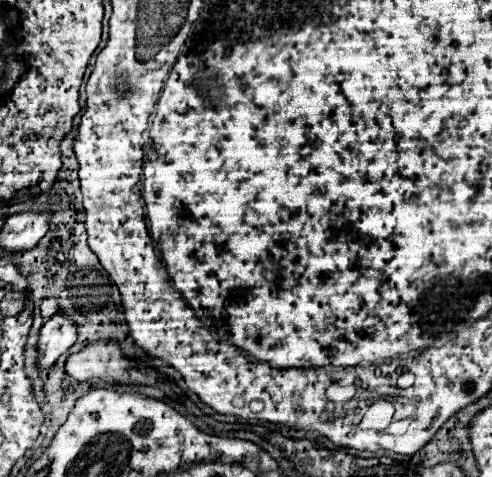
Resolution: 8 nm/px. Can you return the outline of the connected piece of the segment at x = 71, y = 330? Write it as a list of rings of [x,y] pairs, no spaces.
[[[54,314],[40,330],[38,344],[38,364],[40,368],[50,368],[74,342],[76,342],[76,324],[64,314]]]

